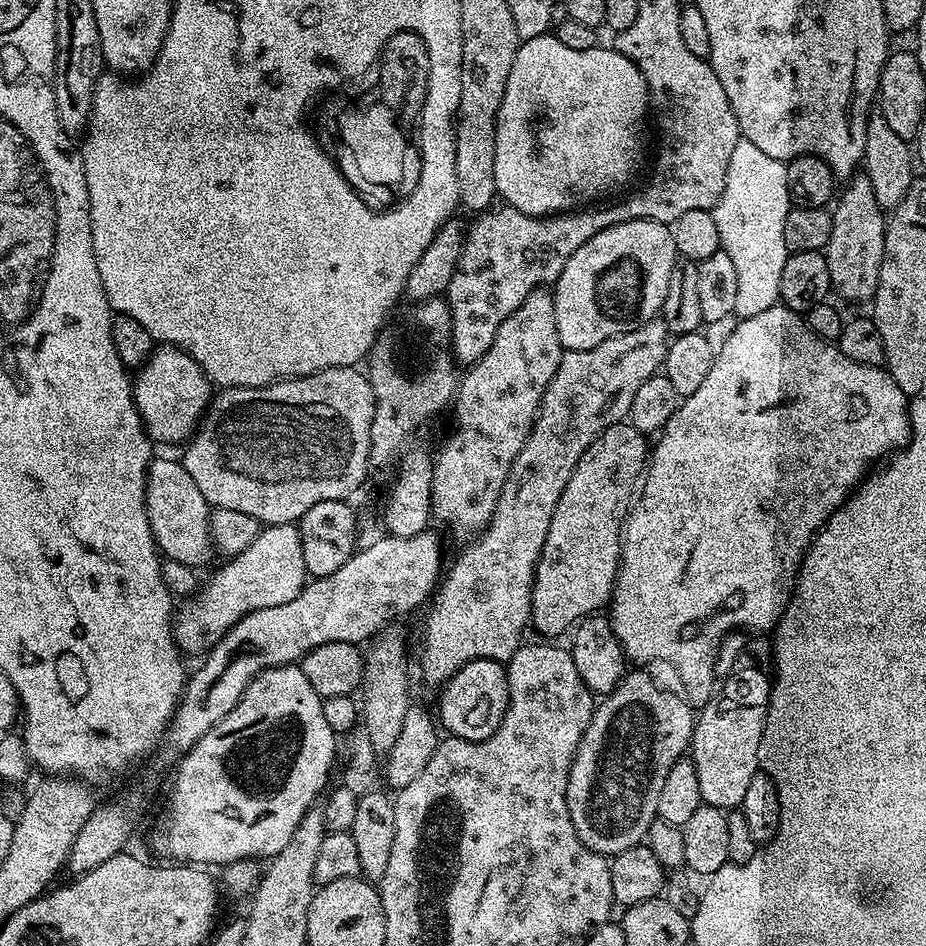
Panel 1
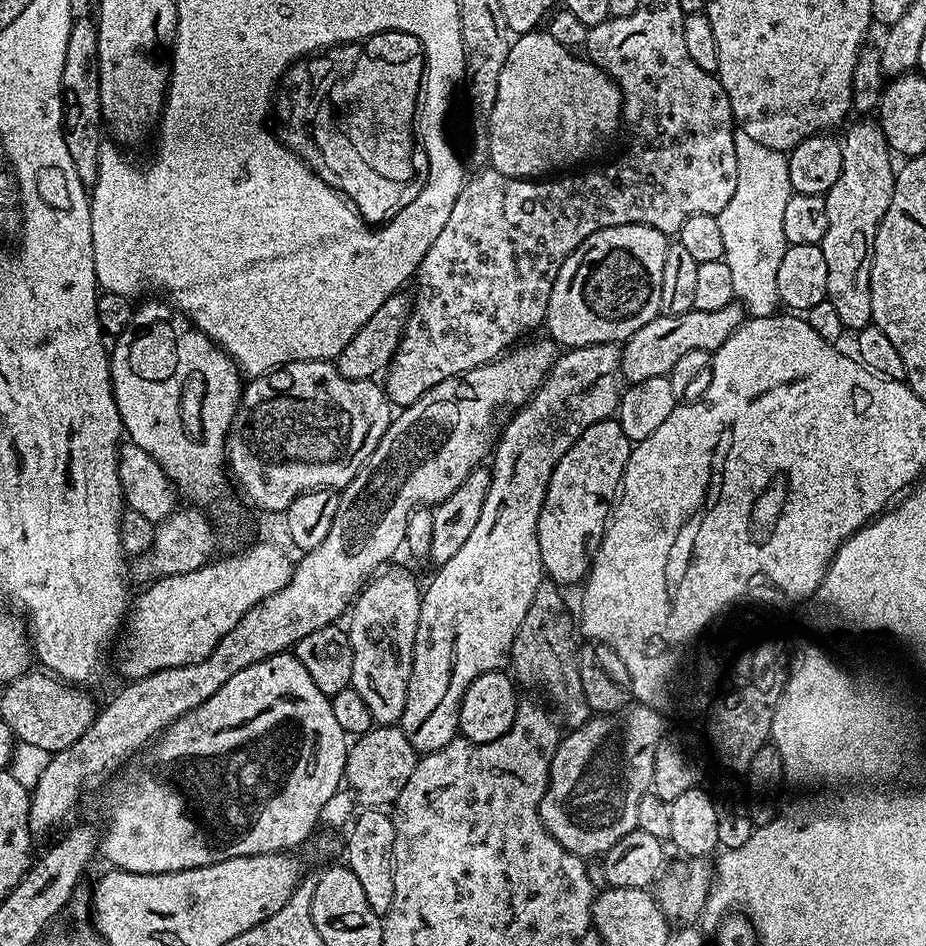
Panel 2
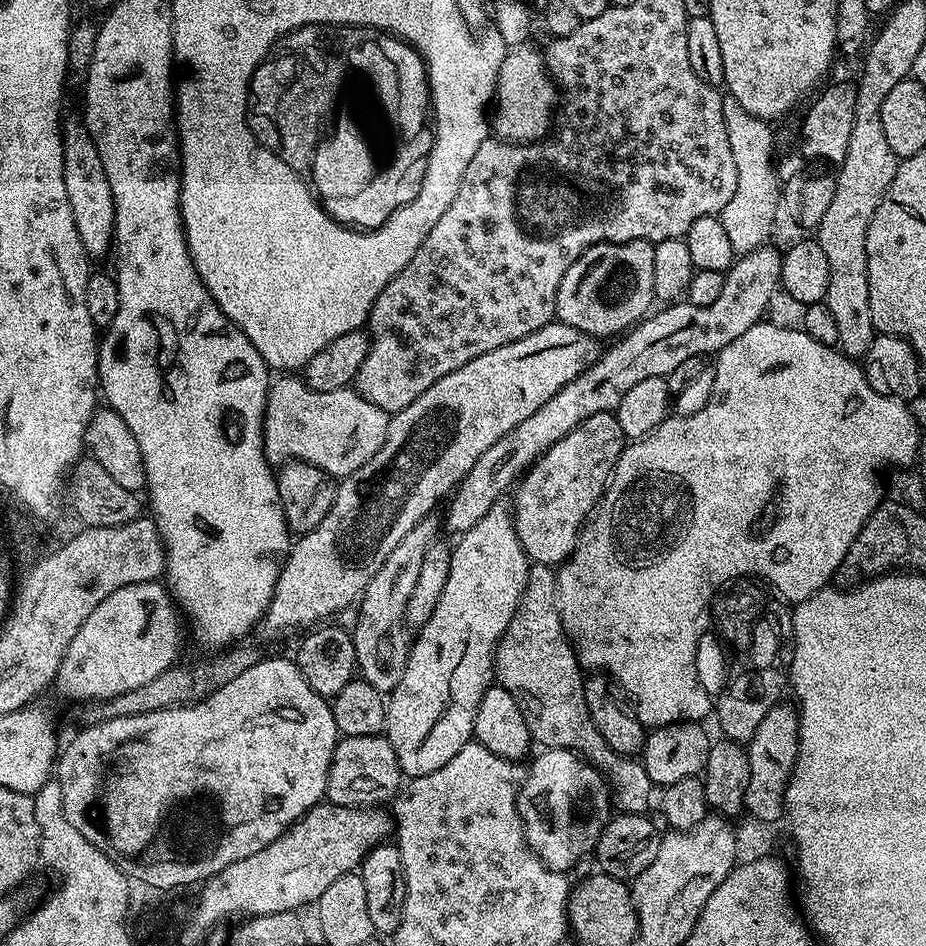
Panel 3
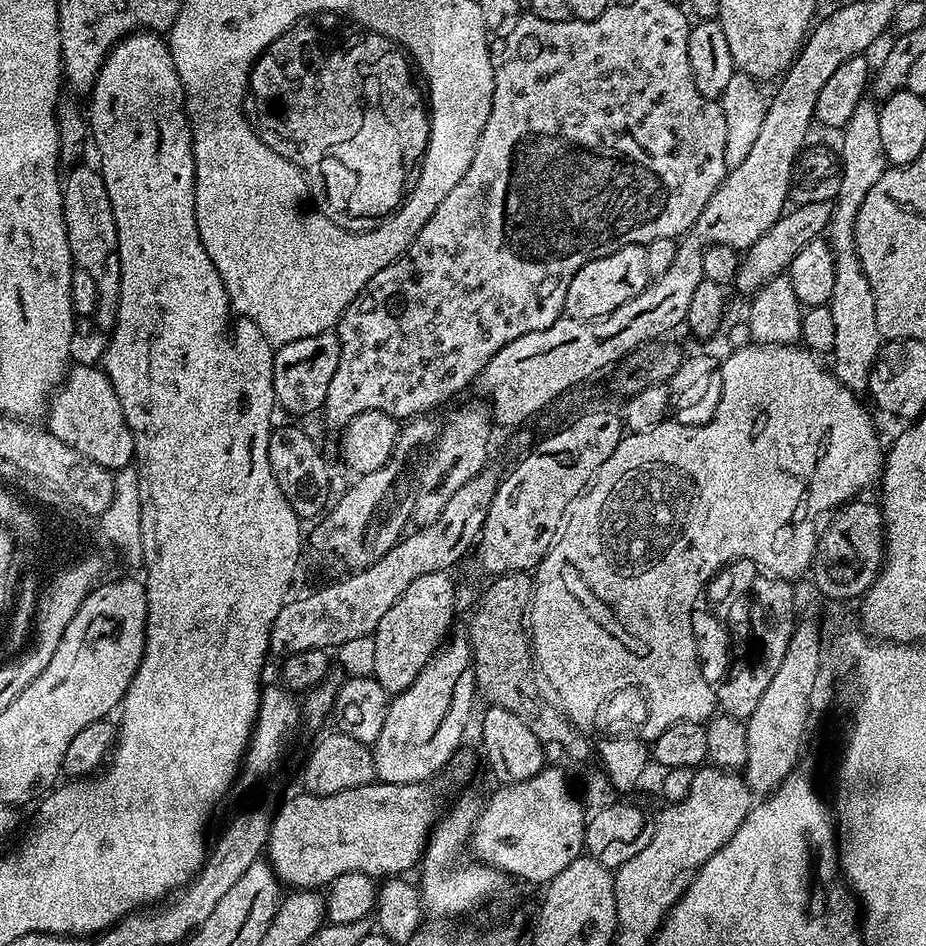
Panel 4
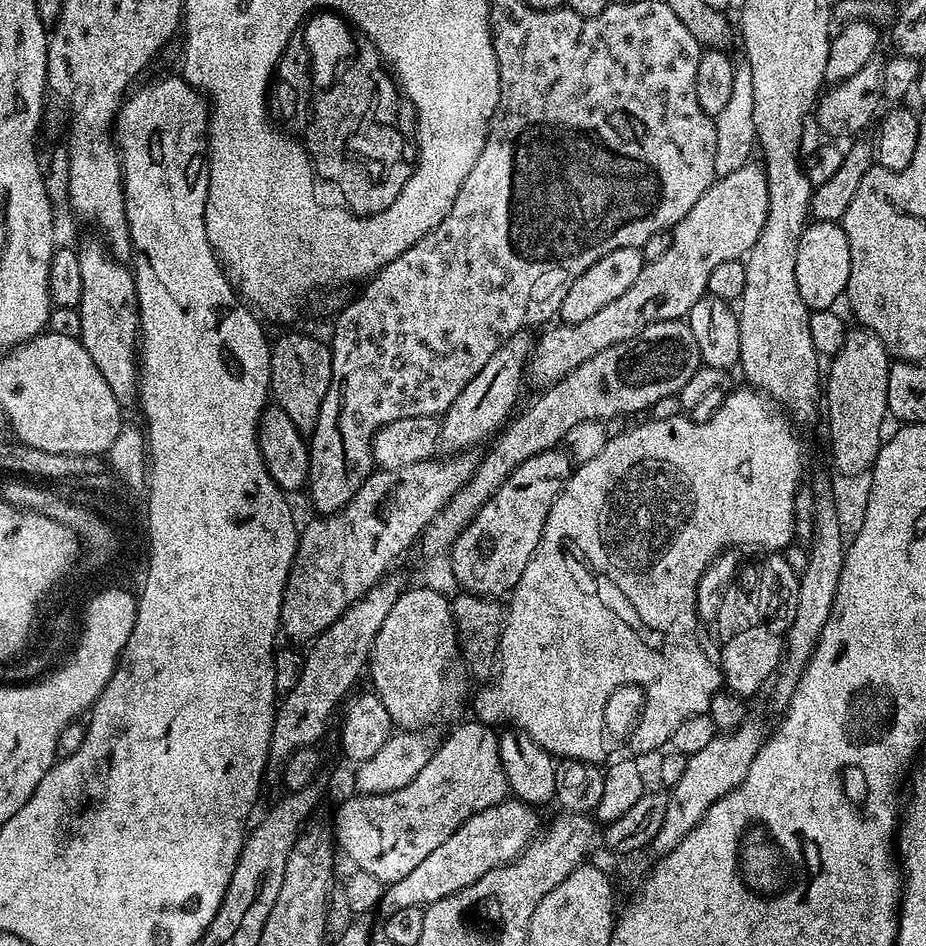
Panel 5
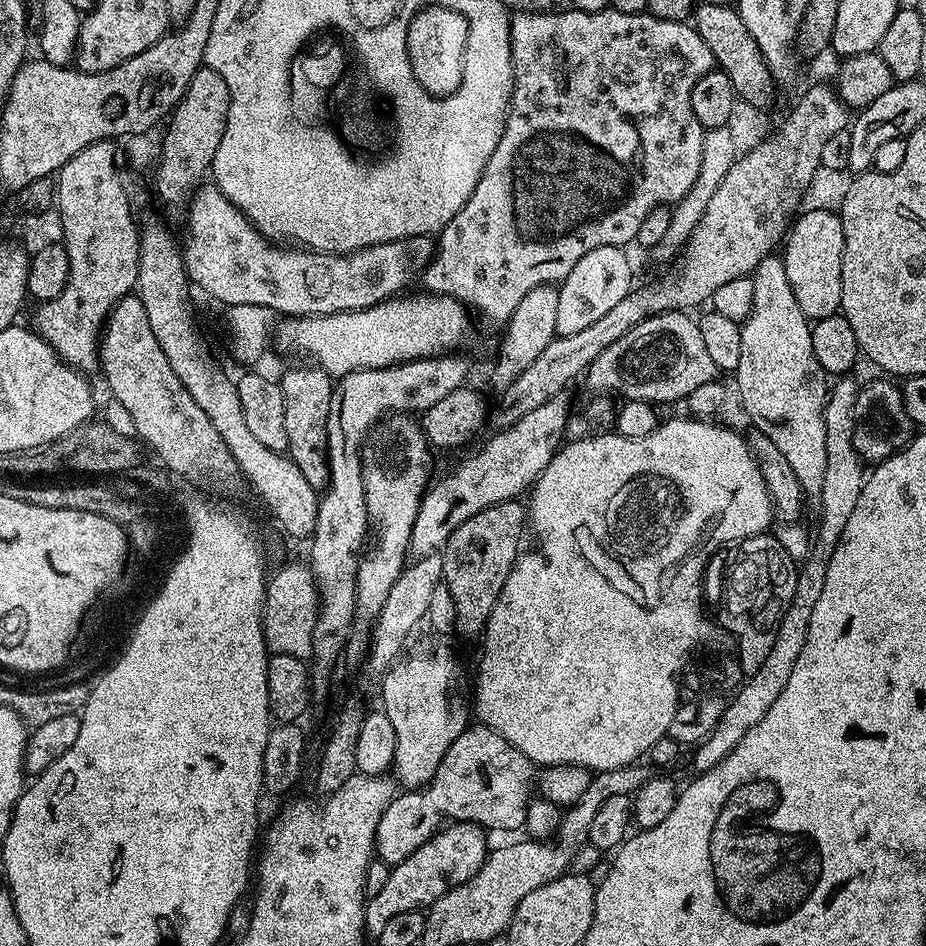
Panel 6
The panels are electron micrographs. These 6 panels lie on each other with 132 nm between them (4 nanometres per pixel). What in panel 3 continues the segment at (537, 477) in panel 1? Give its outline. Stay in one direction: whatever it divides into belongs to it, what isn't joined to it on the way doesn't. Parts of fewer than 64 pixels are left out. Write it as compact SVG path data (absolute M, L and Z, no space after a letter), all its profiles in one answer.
M501 502L490 506L490 514L485 514L483 518L478 518L475 526L468 532L463 533L457 540L460 541L454 544L452 548L450 578L446 578L446 586L442 586L442 598L438 598L438 606L434 606L430 618L426 618L426 622L419 625L417 632L420 633L417 636L415 633L408 650L406 670L402 674L398 686L394 686L394 690L386 700L388 705L388 717L384 723L386 735L390 746L394 746L394 754L400 763L401 773L408 778L430 774L434 770L438 770L438 766L446 766L446 762L450 762L450 758L454 758L454 754L458 754L458 750L462 750L462 746L466 746L473 739L474 718L478 714L478 702L482 702L482 694L486 694L486 690L493 687L494 684L496 643L502 638L506 626L510 626L510 618L514 618L514 610L518 606L521 594L524 593L526 578L528 577L530 561L527 554L522 550L522 542L518 542L518 534L512 521L512 510L507 503Z

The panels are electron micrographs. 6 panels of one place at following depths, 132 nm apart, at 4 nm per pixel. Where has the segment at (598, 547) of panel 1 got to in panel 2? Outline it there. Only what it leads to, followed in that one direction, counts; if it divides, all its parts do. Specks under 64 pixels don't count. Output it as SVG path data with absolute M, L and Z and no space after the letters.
M609 418L587 428L574 442L574 446L562 454L558 466L554 466L554 474L550 474L550 482L546 486L546 498L538 514L538 550L542 550L542 566L547 579L567 586L576 583L579 585L587 577L592 557L608 526L614 501L620 491L620 480L624 477L624 467L633 447L633 441L626 438L619 419Z

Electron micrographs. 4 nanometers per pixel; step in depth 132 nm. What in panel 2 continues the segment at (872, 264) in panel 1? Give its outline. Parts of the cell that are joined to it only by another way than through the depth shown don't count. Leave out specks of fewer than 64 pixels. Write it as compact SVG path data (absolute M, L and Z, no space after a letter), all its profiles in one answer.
M860 118L857 124L847 125L848 133L842 136L842 174L838 182L824 196L826 202L826 222L828 229L819 244L822 255L826 258L826 290L828 300L834 302L838 315L842 318L845 329L859 330L872 323L870 310L870 270L874 258L874 238L876 228L882 222L894 194L894 182L897 169L892 168L893 153L882 134L879 123L872 118Z

